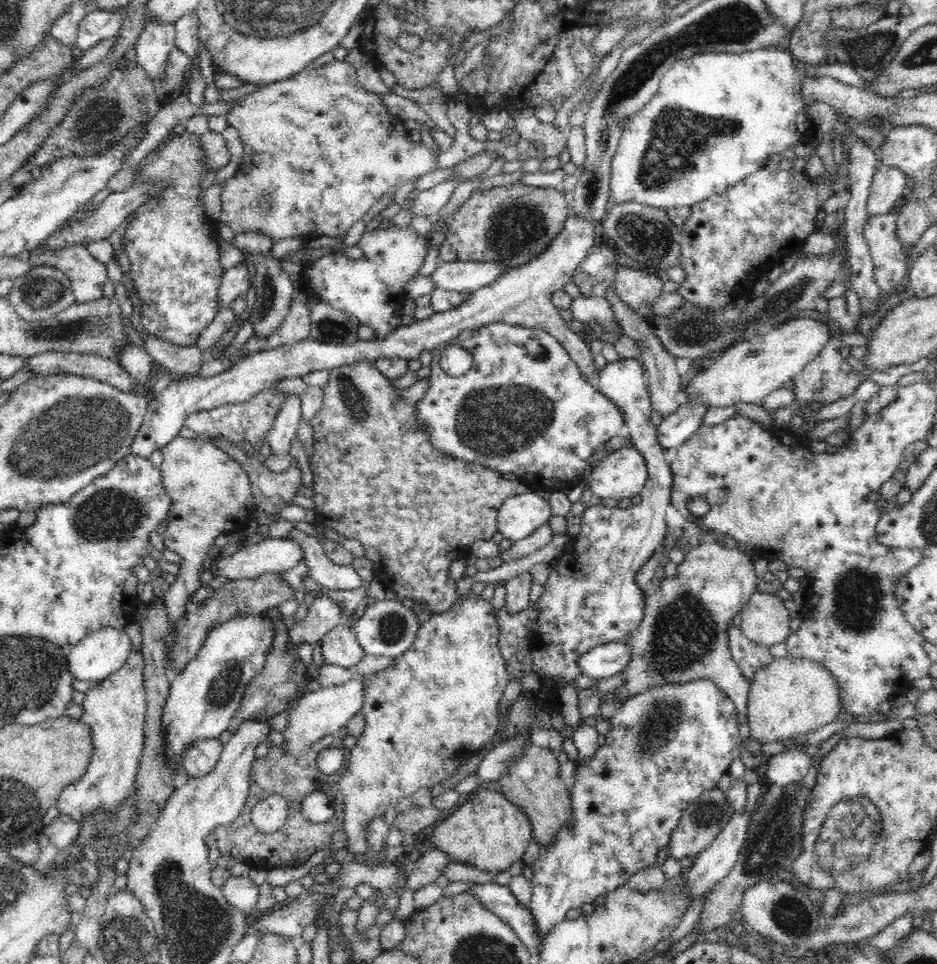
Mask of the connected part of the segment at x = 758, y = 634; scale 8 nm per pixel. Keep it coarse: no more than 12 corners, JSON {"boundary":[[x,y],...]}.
{"boundary":[[756,590],[739,613],[742,633],[770,648],[790,636],[777,594]]}

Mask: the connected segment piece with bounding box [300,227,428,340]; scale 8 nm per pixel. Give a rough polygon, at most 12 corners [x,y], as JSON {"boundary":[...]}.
{"boundary":[[411,227],[365,232],[364,258],[322,256],[300,282],[374,340],[426,262]]}

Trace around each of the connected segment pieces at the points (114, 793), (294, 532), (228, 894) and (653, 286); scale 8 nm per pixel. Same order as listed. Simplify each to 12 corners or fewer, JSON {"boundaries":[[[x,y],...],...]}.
{"boundaries":[[[144,655],[84,692],[88,770],[59,812],[114,812],[145,745]],[[298,529],[302,547],[310,577],[337,591],[362,587],[353,566],[333,564],[322,542]],[[248,875],[231,876],[221,889],[229,905],[252,912],[259,886]],[[620,264],[613,284],[622,301],[646,319],[663,277]]]}

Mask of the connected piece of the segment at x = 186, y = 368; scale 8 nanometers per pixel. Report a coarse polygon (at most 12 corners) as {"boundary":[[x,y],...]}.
{"boundary":[[136,324],[154,363],[176,376],[204,366],[197,345],[178,346]]}

